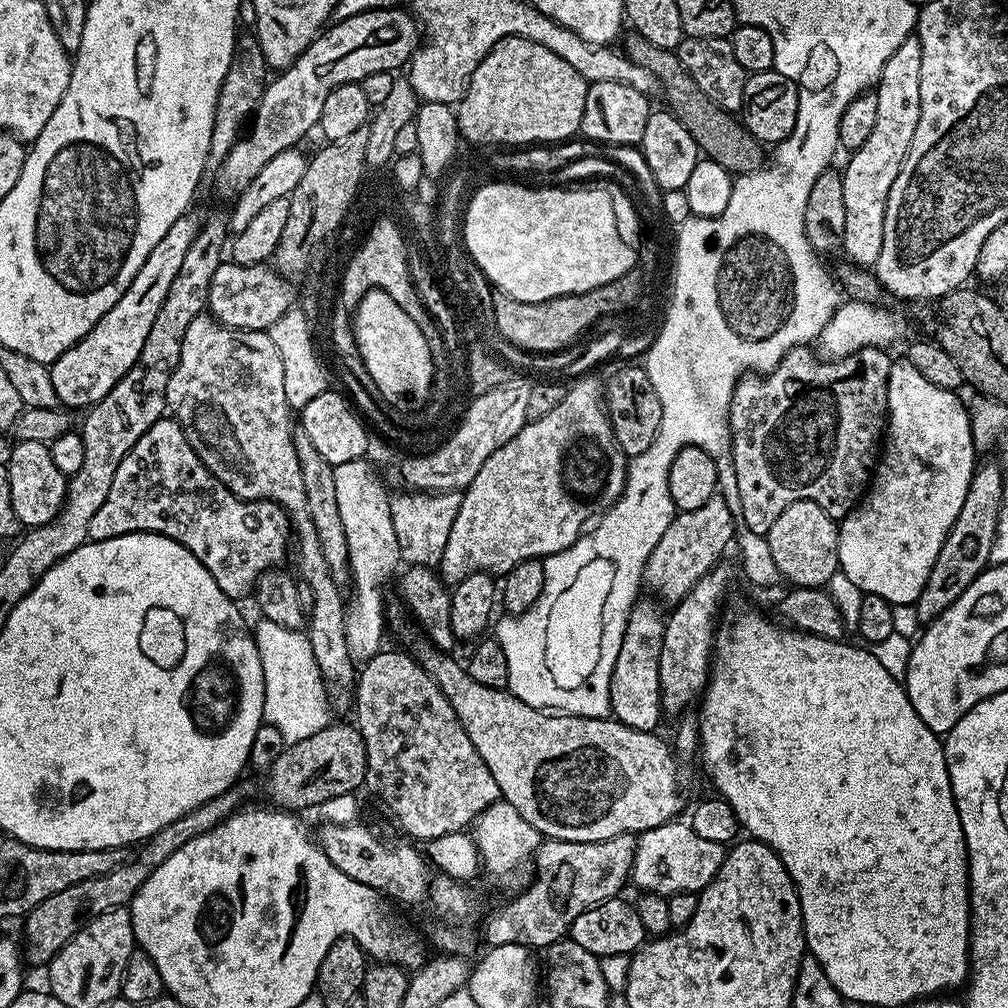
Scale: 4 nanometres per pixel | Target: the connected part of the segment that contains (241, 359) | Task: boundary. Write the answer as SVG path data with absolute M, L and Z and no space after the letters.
M201 314L194 318L194 322L190 322L190 327L186 329L186 338L182 338L182 354L178 366L172 370L170 374L170 382L166 386L166 408L170 413L171 419L178 421L184 427L186 438L190 442L190 446L198 454L198 458L202 463L220 479L232 493L240 500L269 500L275 504L280 504L288 513L292 527L294 529L294 556L296 552L296 568L300 571L299 579L306 586L310 586L310 590L314 590L314 606L310 615L306 620L306 631L308 641L314 650L314 660L318 662L318 670L320 676L324 680L324 687L328 690L329 701L333 705L336 704L340 708L344 708L353 703L354 689L356 686L356 677L358 675L358 664L352 660L349 647L346 646L346 596L343 596L341 585L334 582L334 578L330 574L330 566L326 566L326 557L322 554L322 546L318 542L318 530L314 530L314 522L310 522L310 514L306 506L306 485L302 482L302 466L298 466L298 454L294 450L294 409L286 402L286 378L282 374L282 354L278 354L278 346L274 346L274 342L269 338L267 331L248 332L244 328L228 328L224 324L220 324L210 314Z

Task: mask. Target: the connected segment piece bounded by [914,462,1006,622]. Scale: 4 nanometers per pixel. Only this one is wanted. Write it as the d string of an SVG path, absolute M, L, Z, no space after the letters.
M977 463L976 471L970 478L970 490L966 490L966 502L962 502L962 510L958 510L958 518L954 518L954 526L950 534L946 534L946 542L942 542L942 550L938 550L938 558L934 562L934 570L930 570L930 578L926 578L926 586L922 586L922 594L916 600L914 611L923 622L930 622L942 610L946 610L978 578L978 574L989 567L992 558L992 543L996 541L996 531L1000 521L1002 506L1002 490L1006 487L1006 477L1002 474L999 463Z

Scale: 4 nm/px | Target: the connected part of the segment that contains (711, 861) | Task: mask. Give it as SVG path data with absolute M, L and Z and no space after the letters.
M669 822L636 836L636 853L632 859L630 880L633 885L637 884L637 889L666 897L673 896L676 892L699 893L718 874L726 855L725 845L718 842L706 842L706 838L698 838L698 834L694 834L694 830L687 823L676 823Z

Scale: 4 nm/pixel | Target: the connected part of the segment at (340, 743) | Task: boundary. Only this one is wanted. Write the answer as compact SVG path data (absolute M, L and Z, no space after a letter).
M330 722L322 730L318 730L318 734L310 734L310 738L302 738L298 742L288 744L283 752L279 752L278 758L272 761L267 772L268 781L265 782L264 788L268 791L269 798L273 800L271 803L277 809L287 810L293 814L303 813L303 808L316 810L321 804L330 802L330 798L351 796L357 791L355 788L363 789L365 787L368 774L366 742L355 723Z

